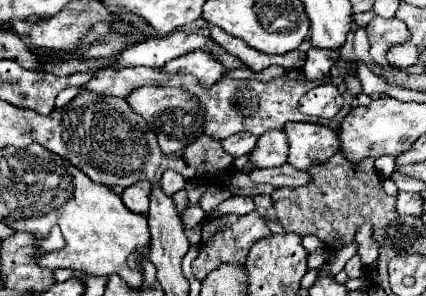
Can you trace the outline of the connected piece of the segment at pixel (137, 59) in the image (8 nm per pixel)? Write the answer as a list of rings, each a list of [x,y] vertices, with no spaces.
[[[177,30],[165,38],[149,38],[147,42],[141,42],[141,44],[127,48],[119,56],[119,60],[117,60],[119,66],[115,66],[115,68],[125,68],[125,66],[161,68],[165,62],[179,58],[187,52],[193,52],[197,48],[211,52],[227,70],[243,68],[243,64],[235,56],[231,56],[229,52],[219,48],[211,38],[205,38],[205,36],[195,34],[195,32],[183,32],[183,30]]]

